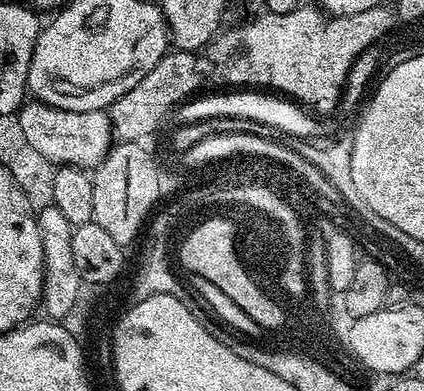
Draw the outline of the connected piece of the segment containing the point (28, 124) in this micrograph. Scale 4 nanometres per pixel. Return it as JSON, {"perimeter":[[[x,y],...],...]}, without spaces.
{"perimeter":[[[31,99],[18,109],[20,130],[24,130],[28,142],[48,162],[55,166],[70,165],[83,170],[93,170],[101,164],[115,143],[114,127],[110,125],[110,113],[106,110],[60,110]]]}

